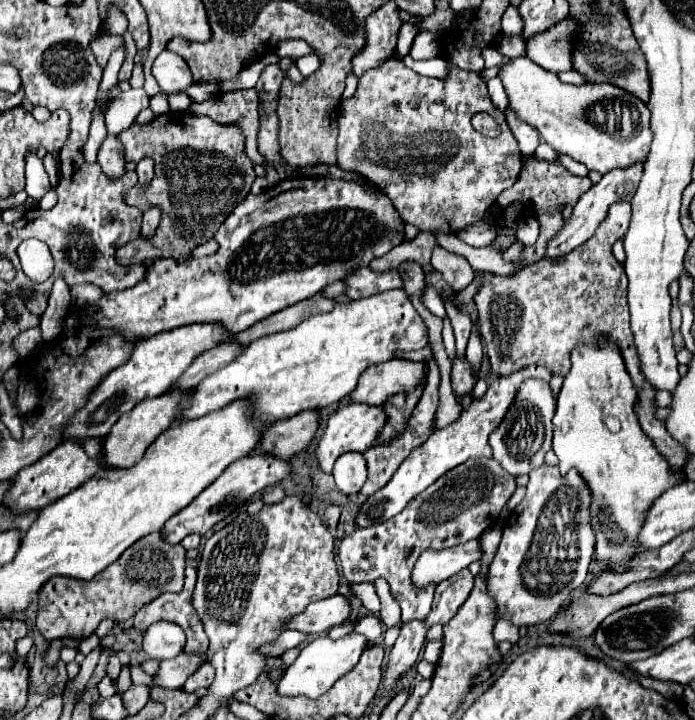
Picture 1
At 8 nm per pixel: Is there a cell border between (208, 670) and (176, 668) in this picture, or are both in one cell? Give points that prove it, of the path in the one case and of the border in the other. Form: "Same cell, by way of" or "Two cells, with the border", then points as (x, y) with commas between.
Two cells, with the border (182, 689), (182, 686), (184, 686), (184, 684), (188, 681), (189, 677), (192, 677), (192, 675), (195, 674), (204, 664), (209, 663)

